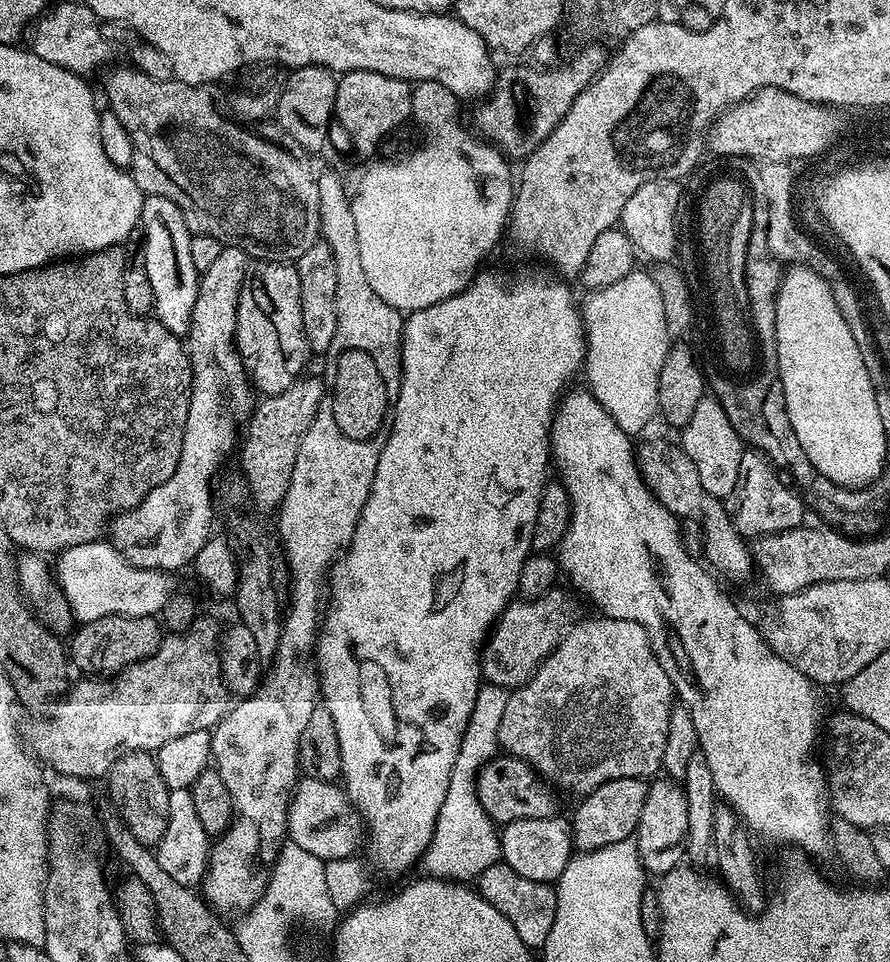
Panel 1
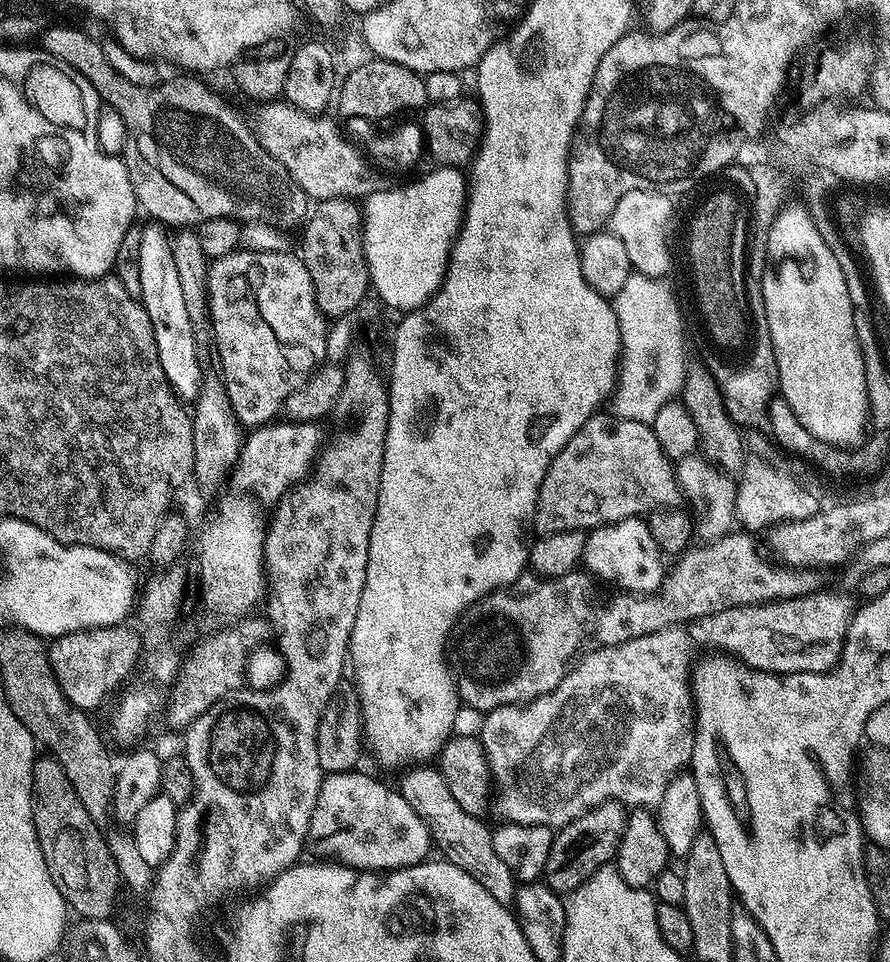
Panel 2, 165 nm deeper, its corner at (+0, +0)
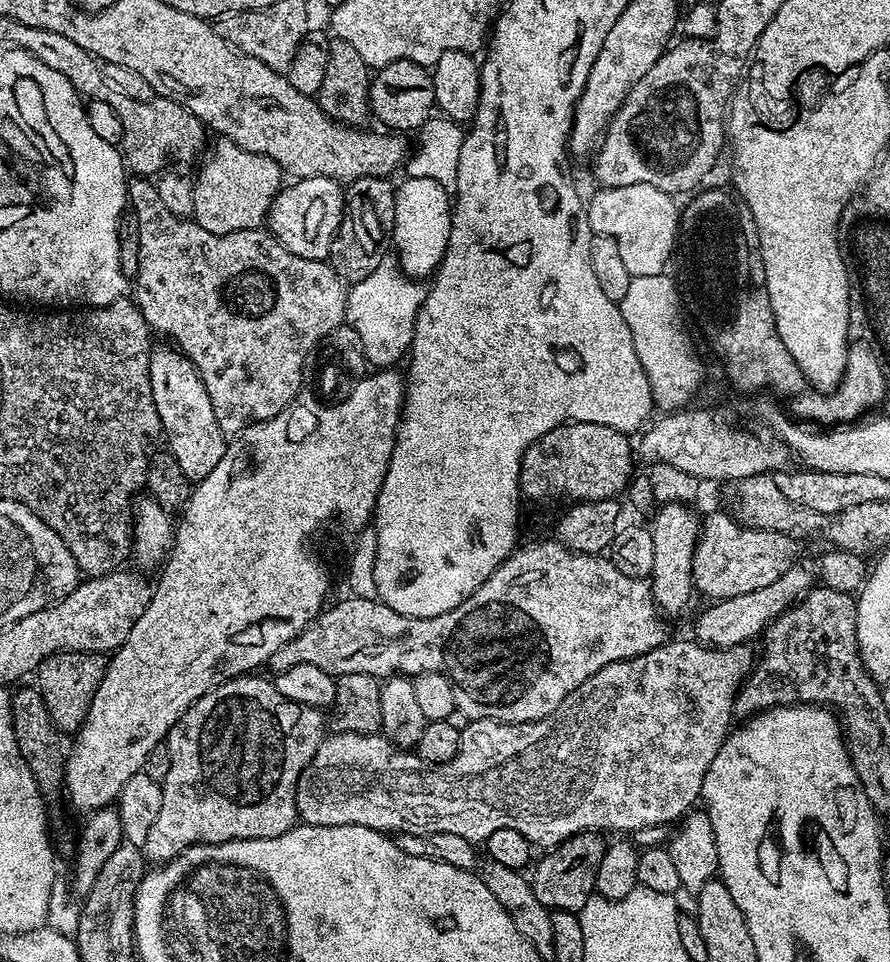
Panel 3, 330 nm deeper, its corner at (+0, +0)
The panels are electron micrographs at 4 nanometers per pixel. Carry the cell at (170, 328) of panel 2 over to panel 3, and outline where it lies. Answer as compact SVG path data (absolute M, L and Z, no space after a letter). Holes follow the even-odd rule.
M153 347L150 358L150 386L154 390L154 406L158 410L158 418L163 435L168 435L167 451L178 462L182 474L190 482L198 482L222 462L222 454L226 447L224 431L218 426L218 418L214 418L214 406L210 406L210 394L206 394L206 386L192 365L189 356L184 355L179 347Z

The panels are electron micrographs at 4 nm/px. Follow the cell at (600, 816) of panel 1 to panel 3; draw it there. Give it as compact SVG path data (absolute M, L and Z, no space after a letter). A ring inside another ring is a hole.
M596 830L579 832L556 845L541 860L539 857L535 861L530 881L534 895L542 906L557 912L574 913L579 913L580 908L586 906L586 902L595 893L598 866L602 866L606 847L606 840L600 836L603 835Z

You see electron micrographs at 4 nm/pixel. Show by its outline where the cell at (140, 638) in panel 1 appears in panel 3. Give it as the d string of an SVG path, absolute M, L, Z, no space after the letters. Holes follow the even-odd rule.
M59 652L40 663L38 687L50 718L61 732L75 734L80 731L107 669L108 660L98 652Z

